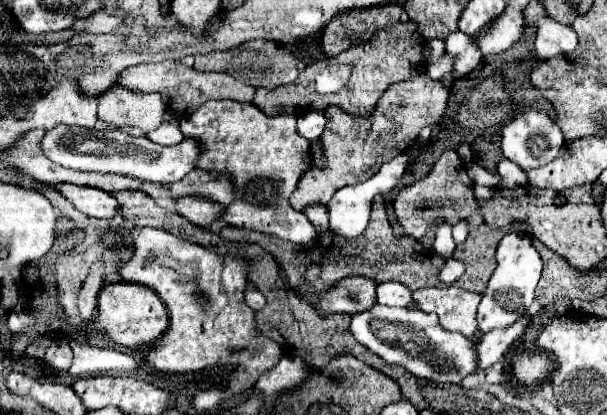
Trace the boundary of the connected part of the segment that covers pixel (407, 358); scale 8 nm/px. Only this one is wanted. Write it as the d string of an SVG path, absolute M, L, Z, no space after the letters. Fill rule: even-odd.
M374 305L368 311L356 313L350 323L350 331L358 343L368 347L386 363L402 365L406 371L420 379L434 383L460 383L464 377L476 373L476 341L462 333L446 331L438 323L438 315L424 313L422 309L398 309L386 305Z

